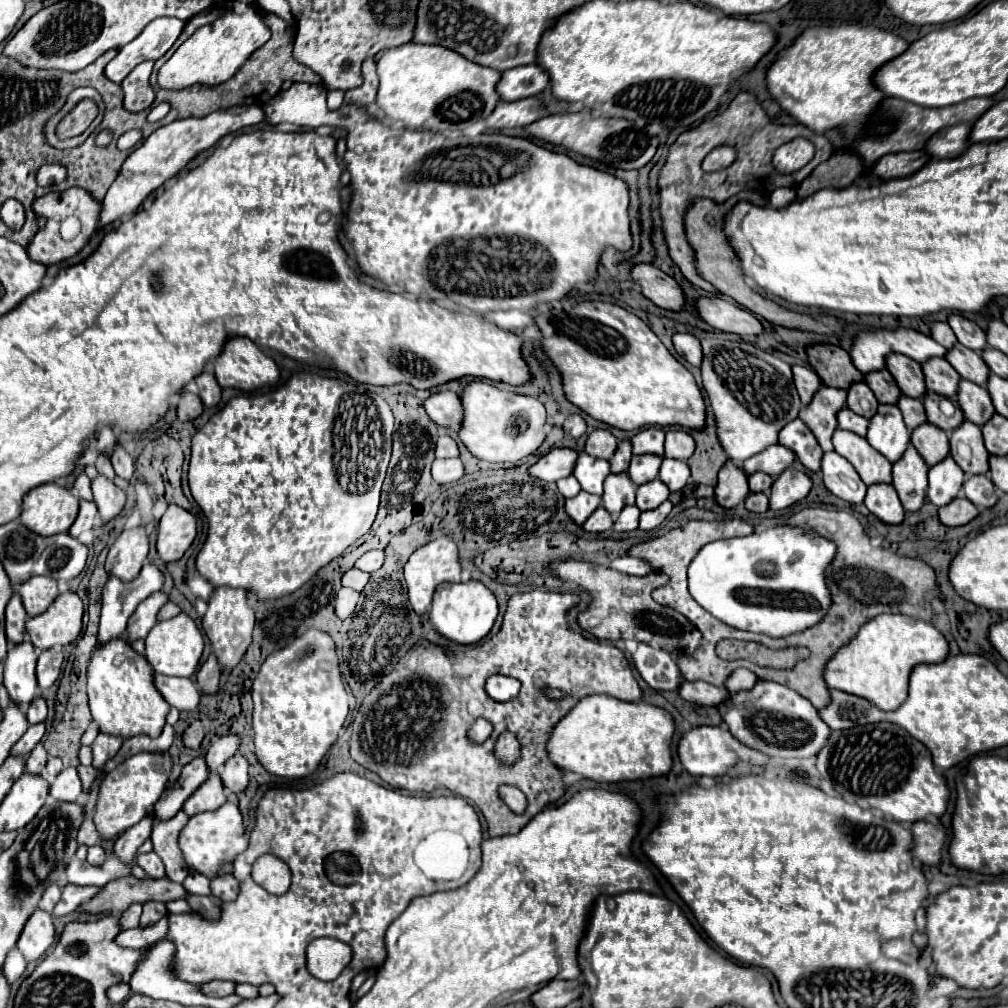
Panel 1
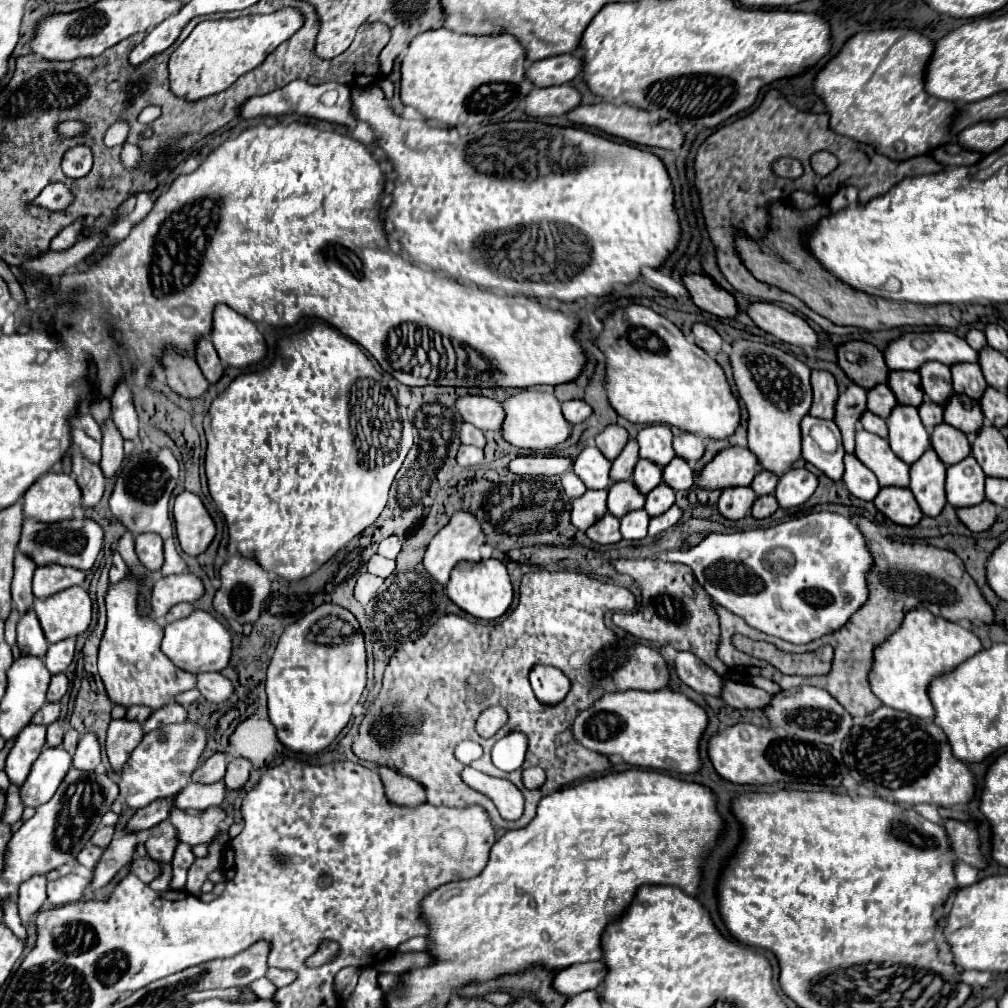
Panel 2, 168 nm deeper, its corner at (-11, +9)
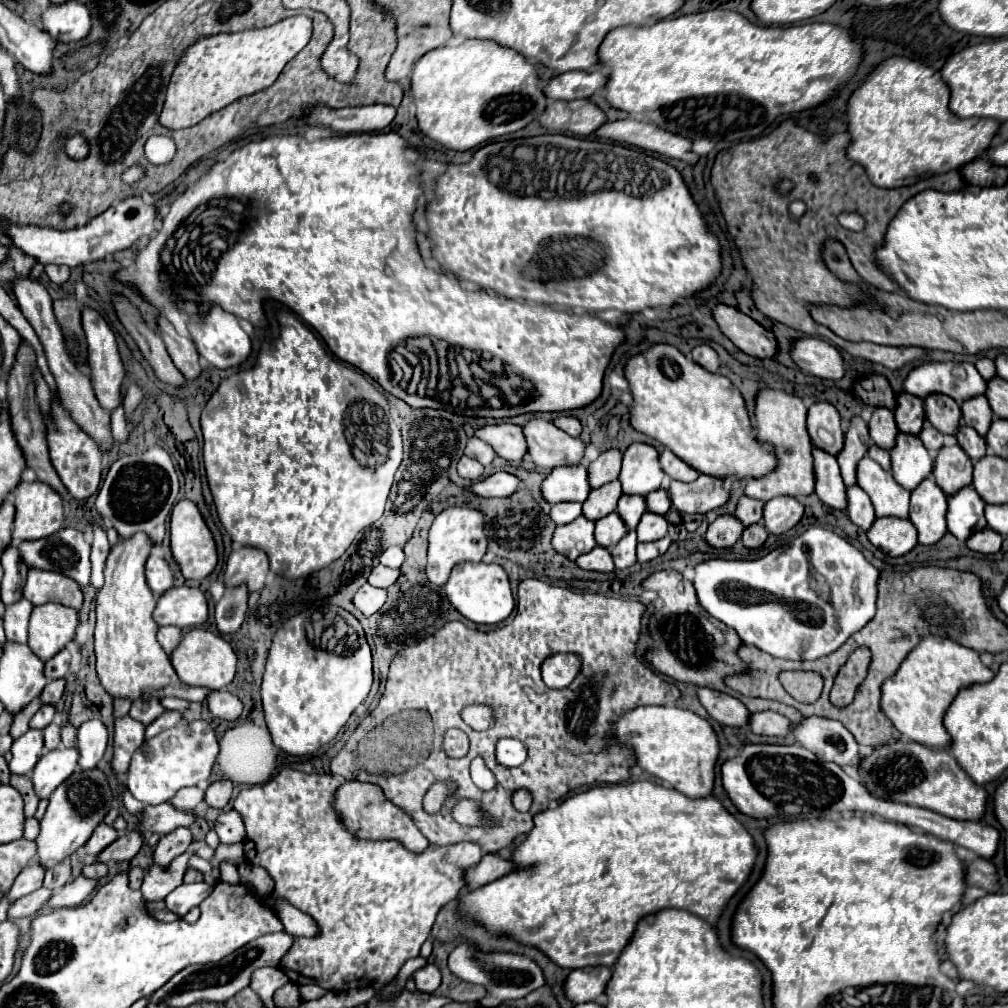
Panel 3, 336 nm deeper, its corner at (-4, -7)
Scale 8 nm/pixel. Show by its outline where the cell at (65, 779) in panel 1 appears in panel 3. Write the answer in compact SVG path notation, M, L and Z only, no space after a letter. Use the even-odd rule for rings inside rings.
M87 720L77 730L77 750L79 750L79 768L91 770L103 758L107 746L107 728L101 720Z

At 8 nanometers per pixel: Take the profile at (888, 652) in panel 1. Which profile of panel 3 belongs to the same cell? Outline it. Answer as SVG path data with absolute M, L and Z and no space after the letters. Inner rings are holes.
M925 636L907 654L899 670L881 684L881 712L893 722L903 738L923 742L931 748L945 748L951 738L943 726L943 712L953 702L963 686L987 682L993 672L979 660L975 650L969 650L949 638Z

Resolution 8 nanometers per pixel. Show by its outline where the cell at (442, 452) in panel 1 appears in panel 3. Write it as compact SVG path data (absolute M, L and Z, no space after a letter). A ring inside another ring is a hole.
M469 438L469 440L467 440L467 446L465 446L465 456L481 462L483 466L489 466L489 464L493 462L493 458L495 458L495 452L493 452L493 448L491 448L489 444L485 444L483 440L479 440L479 438Z

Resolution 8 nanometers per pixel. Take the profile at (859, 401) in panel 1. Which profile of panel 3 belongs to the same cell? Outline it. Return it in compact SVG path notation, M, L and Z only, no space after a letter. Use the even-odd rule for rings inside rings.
M875 408L871 414L871 420L869 420L869 434L871 434L873 442L879 444L881 448L891 450L891 444L895 444L895 432L899 432L899 430L895 424L893 410Z

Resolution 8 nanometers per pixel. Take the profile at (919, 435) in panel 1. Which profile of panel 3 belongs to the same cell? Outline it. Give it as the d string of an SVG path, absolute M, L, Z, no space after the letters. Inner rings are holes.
M955 444L943 446L939 450L933 466L933 476L945 494L953 494L955 490L971 484L971 470L973 464L969 456Z

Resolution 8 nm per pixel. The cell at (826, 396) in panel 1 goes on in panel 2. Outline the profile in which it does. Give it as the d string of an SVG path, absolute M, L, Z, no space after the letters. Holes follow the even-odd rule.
M858 384L848 386L836 404L836 418L834 422L838 424L842 432L842 444L848 454L854 452L854 436L856 436L856 424L862 418L862 412L866 410L866 390Z

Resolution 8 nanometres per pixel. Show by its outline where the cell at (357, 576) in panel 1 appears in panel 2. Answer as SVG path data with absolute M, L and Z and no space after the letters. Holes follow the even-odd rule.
M374 554L370 558L370 562L368 562L368 572L376 574L380 578L388 578L394 572L394 568L396 568L396 560L388 560L388 558L380 556L380 554Z

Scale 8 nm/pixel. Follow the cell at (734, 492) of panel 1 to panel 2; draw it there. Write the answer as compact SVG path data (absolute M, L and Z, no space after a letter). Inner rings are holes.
M726 488L718 500L718 512L728 520L740 520L750 512L754 500L752 488Z

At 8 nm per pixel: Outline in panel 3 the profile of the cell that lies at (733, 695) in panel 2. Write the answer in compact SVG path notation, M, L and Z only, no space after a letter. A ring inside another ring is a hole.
M755 712L749 716L749 730L767 736L789 736L791 722L777 712Z

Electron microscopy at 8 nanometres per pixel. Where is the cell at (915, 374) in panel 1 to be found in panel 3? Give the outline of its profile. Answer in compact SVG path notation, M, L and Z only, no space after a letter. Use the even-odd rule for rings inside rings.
M929 394L925 396L925 416L927 420L943 434L955 434L961 420L961 408L951 396L945 394Z

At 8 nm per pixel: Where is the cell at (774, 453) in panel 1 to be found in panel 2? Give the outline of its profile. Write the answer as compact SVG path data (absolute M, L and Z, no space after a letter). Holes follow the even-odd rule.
M730 446L720 450L694 476L694 486L702 490L726 490L734 486L748 486L760 472L756 456L748 448Z

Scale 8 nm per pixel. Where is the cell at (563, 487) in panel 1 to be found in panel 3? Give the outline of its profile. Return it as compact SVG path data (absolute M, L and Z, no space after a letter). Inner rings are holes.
M559 502L559 504L553 504L549 516L551 516L551 520L555 524L569 524L577 516L581 516L581 504L575 504L575 502Z

